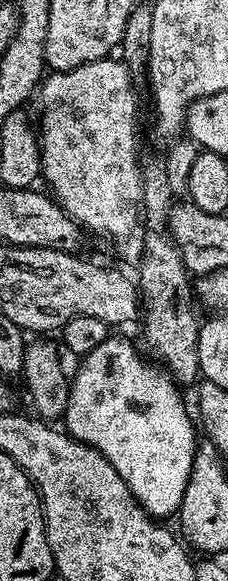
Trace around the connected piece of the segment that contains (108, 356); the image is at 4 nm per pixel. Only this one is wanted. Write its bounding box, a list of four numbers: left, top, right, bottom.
[61,335,197,519]

